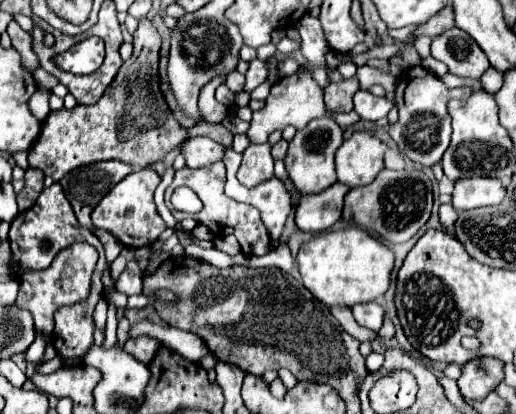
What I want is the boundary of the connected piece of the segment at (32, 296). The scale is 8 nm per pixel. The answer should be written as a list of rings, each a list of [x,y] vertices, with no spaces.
[[[76,242],[52,260],[52,264],[44,270],[26,270],[20,278],[20,292],[16,306],[22,310],[28,310],[34,318],[34,326],[38,332],[52,334],[54,332],[54,312],[58,312],[62,306],[72,306],[78,302],[84,302],[90,294],[92,286],[92,274],[94,266],[98,262],[98,252],[94,246],[86,242]]]

